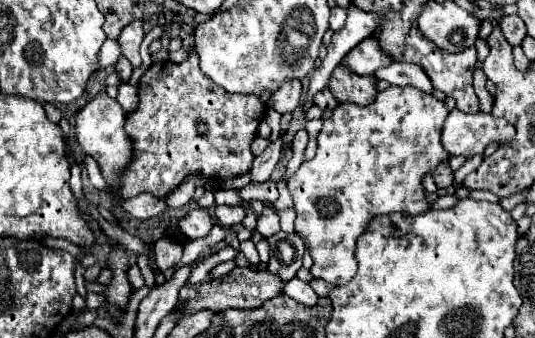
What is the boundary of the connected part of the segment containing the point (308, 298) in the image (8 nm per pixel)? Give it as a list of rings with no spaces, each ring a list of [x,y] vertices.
[[[292,279],[284,285],[282,289],[288,297],[292,297],[294,301],[302,303],[302,305],[308,305],[308,307],[314,307],[316,301],[318,301],[318,295],[312,291],[312,287],[306,283],[306,281],[300,281],[300,279]]]

